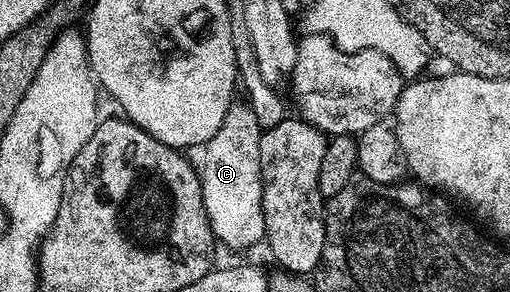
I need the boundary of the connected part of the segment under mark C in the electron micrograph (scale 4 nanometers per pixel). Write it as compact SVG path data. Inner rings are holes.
M246 101L231 103L228 113L224 113L224 121L220 121L220 129L204 144L206 156L200 163L200 178L202 180L202 204L206 216L210 219L210 227L214 231L214 238L232 250L241 247L254 247L263 242L266 234L264 225L264 209L262 208L262 170L260 169L260 137L263 129L257 123L256 115Z

